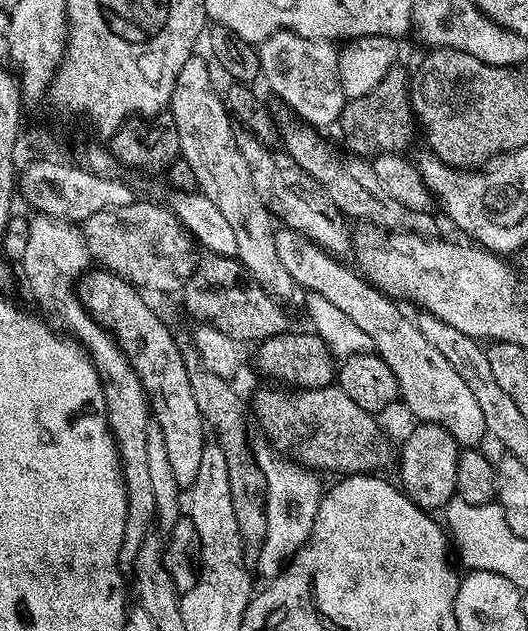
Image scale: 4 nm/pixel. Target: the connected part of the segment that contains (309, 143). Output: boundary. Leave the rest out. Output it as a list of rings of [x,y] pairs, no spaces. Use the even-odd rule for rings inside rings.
[[[273,98],[270,110],[273,119],[278,124],[279,138],[281,140],[284,138],[283,150],[288,152],[288,156],[297,165],[306,169],[306,173],[310,173],[310,177],[314,177],[318,185],[322,185],[330,201],[334,201],[337,209],[349,220],[364,219],[360,221],[374,227],[383,227],[386,231],[413,231],[415,235],[426,236],[431,236],[435,232],[432,231],[436,227],[434,214],[427,211],[414,212],[406,205],[394,201],[394,198],[390,197],[383,187],[382,181],[375,175],[375,169],[367,158],[347,157],[348,159],[343,159],[342,156],[335,155],[331,145],[320,136],[323,134],[317,128],[308,126],[307,123],[293,115],[291,109],[281,99]]]

